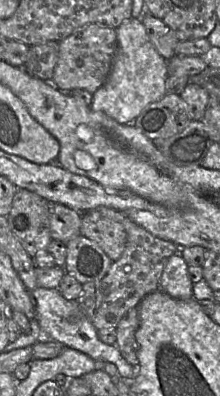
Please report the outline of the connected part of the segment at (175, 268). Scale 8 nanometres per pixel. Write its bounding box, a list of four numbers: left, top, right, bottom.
[160,251,193,300]

